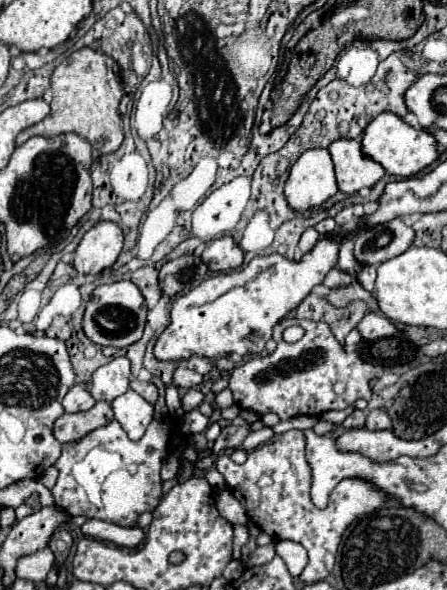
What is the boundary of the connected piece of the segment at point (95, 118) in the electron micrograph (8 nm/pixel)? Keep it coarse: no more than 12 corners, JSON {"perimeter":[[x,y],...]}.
{"perimeter":[[94,48],[54,70],[50,114],[20,132],[74,132],[98,156],[120,148],[118,68]]}

